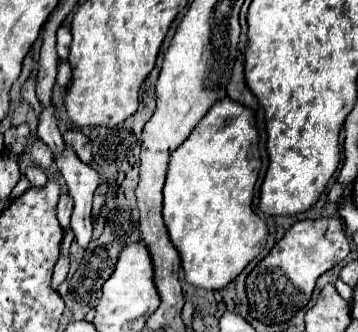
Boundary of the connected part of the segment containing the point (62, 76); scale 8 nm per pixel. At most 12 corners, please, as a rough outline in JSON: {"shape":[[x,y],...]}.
{"shape":[[67,61],[57,65],[57,83],[67,87],[71,79],[71,67]]}

